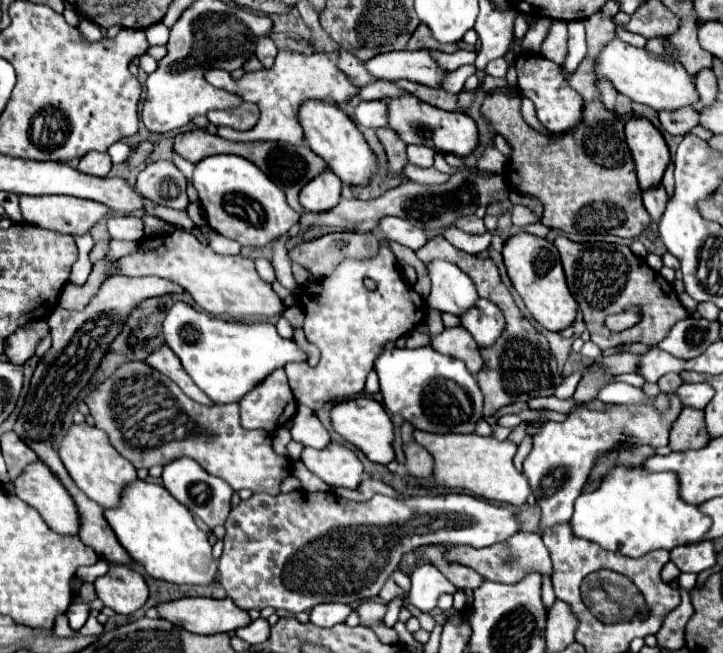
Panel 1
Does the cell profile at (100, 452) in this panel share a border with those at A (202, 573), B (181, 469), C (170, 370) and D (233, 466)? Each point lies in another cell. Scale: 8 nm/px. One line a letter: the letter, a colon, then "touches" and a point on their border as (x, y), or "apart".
A: touches (119, 495)
B: apart
C: apart
D: touches (114, 447)

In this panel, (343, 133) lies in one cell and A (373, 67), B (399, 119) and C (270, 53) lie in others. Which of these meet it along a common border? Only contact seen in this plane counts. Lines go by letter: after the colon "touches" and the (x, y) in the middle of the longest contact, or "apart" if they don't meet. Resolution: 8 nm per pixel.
A: apart
B: apart
C: apart

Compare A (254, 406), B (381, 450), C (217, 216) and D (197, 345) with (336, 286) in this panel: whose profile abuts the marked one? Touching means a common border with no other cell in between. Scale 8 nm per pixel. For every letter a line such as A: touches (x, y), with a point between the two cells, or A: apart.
A: touches (289, 386)
B: touches (348, 398)
C: apart
D: touches (294, 361)

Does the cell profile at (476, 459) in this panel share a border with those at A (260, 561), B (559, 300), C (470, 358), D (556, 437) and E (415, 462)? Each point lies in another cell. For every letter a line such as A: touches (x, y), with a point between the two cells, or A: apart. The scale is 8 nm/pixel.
A: touches (481, 497)
B: apart
C: apart
D: touches (527, 481)
E: touches (426, 450)

